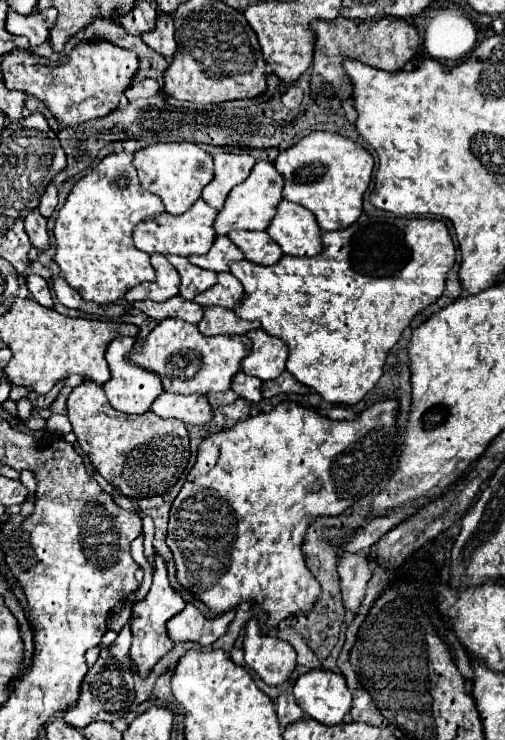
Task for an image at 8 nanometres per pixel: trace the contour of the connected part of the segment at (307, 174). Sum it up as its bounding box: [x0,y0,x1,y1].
[274,131,374,231]

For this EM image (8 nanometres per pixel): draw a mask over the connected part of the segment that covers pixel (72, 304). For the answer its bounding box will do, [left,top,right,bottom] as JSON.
[52,275,86,309]

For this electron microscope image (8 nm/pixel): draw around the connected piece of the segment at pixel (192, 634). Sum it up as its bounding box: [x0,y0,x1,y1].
[168,603,234,645]

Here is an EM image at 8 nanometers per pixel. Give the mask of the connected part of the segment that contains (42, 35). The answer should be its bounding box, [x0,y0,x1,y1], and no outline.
[6,7,50,47]

